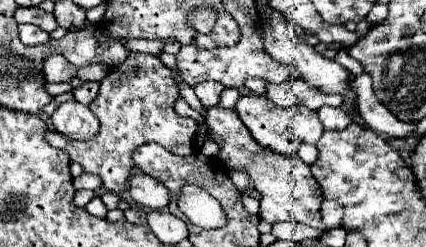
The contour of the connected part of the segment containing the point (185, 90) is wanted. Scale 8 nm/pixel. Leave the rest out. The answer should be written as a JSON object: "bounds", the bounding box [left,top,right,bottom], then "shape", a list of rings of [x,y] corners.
{"bounds":[180,83,206,117],"shape":[[[180,83],[180,95],[182,95],[182,99],[196,111],[196,113],[200,113],[202,117],[206,115],[206,107],[200,103],[200,99],[196,97],[196,93],[194,93],[194,89],[190,87],[190,85],[184,85],[184,83]]]}

